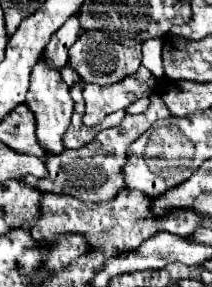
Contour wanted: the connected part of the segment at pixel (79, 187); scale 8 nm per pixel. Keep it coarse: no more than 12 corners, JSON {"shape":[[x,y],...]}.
{"shape":[[160,96],[86,146],[46,160],[41,191],[100,202],[124,188],[128,146],[166,118]]}

